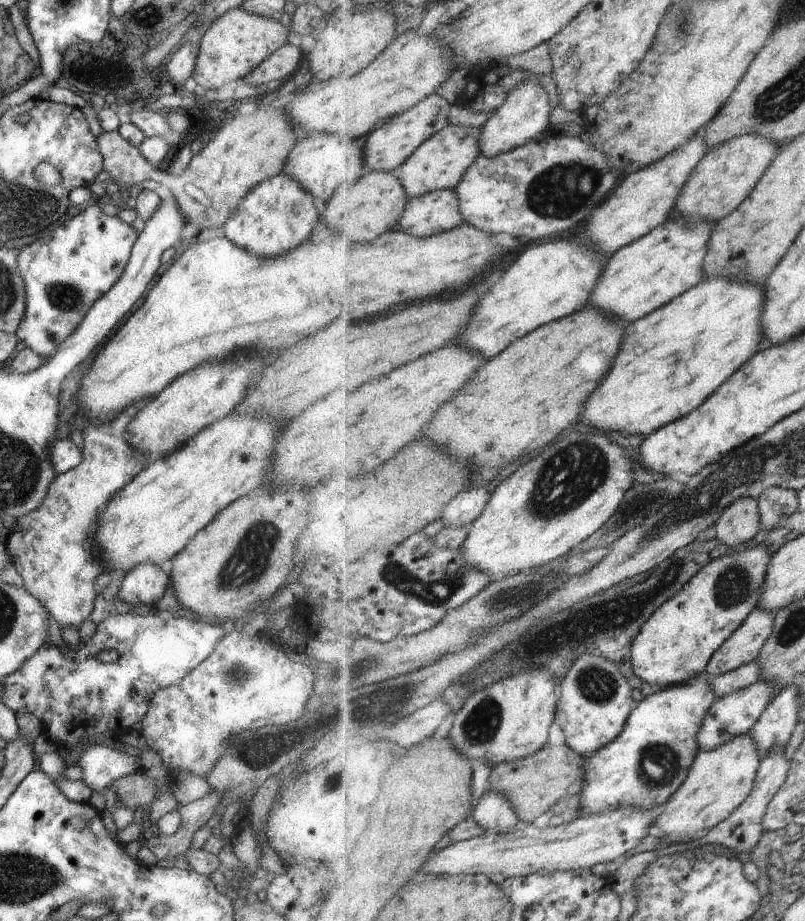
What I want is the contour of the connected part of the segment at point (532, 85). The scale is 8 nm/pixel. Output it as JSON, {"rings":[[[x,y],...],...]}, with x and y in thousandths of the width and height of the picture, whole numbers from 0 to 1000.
{"rings":[[[660,80],[660,85],[655,85],[640,98],[635,98],[630,102],[627,113],[612,123],[598,138],[595,159],[598,159],[599,168],[612,172],[612,169],[632,165],[637,161],[652,159],[683,138],[684,111],[682,111],[682,102],[675,96],[671,86],[672,81]]]}

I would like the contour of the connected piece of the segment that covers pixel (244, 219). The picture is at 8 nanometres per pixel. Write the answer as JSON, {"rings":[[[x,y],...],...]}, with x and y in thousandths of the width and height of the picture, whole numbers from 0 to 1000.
{"rings":[[[347,187],[307,206],[276,244],[278,258],[318,278],[347,278],[369,269],[389,248],[394,248],[399,227],[395,218],[376,202]]]}

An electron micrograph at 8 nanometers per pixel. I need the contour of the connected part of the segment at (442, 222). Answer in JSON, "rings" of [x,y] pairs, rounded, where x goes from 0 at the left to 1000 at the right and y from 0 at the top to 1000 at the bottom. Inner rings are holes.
{"rings":[[[548,206],[511,216],[494,248],[528,260],[565,250],[578,241],[570,213],[563,206]]]}

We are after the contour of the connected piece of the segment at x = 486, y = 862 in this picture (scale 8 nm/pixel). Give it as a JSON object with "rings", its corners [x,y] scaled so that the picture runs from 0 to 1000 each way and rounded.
{"rings":[[[766,878],[755,883],[724,885],[689,899],[665,899],[656,895],[635,904],[607,904],[535,925],[522,947],[544,952],[593,949],[607,952],[624,947],[627,953],[634,953],[652,952],[673,946],[732,945],[739,939],[765,935],[776,929],[801,908],[806,908],[806,899],[811,895],[814,896],[814,888],[809,878]]]}

